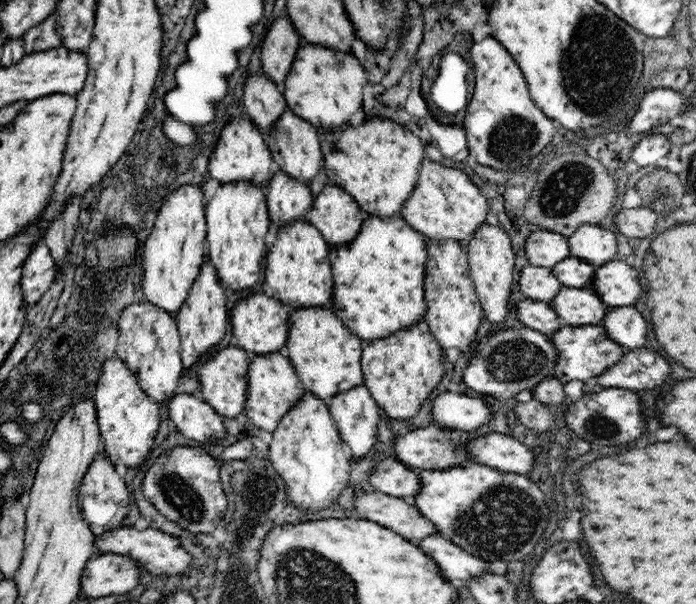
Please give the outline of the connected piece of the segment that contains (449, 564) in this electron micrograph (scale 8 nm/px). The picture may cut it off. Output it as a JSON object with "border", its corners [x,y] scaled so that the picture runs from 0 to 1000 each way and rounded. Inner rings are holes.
{"border":[[[632,884],[614,887],[599,901],[606,914],[626,929],[639,957],[655,957],[655,960],[661,957],[671,965],[698,949],[711,949],[705,939],[707,930],[670,914],[657,901],[635,891]]]}

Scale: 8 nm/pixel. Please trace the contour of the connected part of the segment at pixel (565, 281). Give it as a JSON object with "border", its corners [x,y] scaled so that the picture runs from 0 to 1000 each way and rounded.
{"border":[[[823,425],[793,442],[796,457],[813,475],[852,480],[856,442]]]}

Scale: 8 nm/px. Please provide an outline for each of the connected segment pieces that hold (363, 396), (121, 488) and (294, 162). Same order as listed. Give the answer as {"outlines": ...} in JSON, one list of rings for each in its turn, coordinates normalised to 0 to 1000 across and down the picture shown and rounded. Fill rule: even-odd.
{"outlines":[[[[526,637],[486,651],[474,666],[473,680],[507,760],[523,762],[542,732],[546,695],[546,674]]],[[[145,747],[129,767],[112,813],[114,839],[121,863],[128,868],[131,879],[144,887],[151,881],[168,876],[187,848],[187,818],[181,810],[178,793],[172,791],[164,770],[152,760]]],[[[415,179],[394,204],[382,225],[382,238],[391,253],[392,265],[399,272],[401,281],[411,291],[425,296],[428,303],[444,306],[451,291],[460,285],[466,265],[457,233],[457,215],[445,204],[422,190]]]]}

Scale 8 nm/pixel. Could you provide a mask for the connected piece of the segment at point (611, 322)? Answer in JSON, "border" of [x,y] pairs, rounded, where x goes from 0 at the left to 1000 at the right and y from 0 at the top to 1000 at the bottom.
{"border":[[[878,508],[869,520],[866,538],[872,555],[895,576],[922,578],[931,560],[928,526],[914,510]]]}

